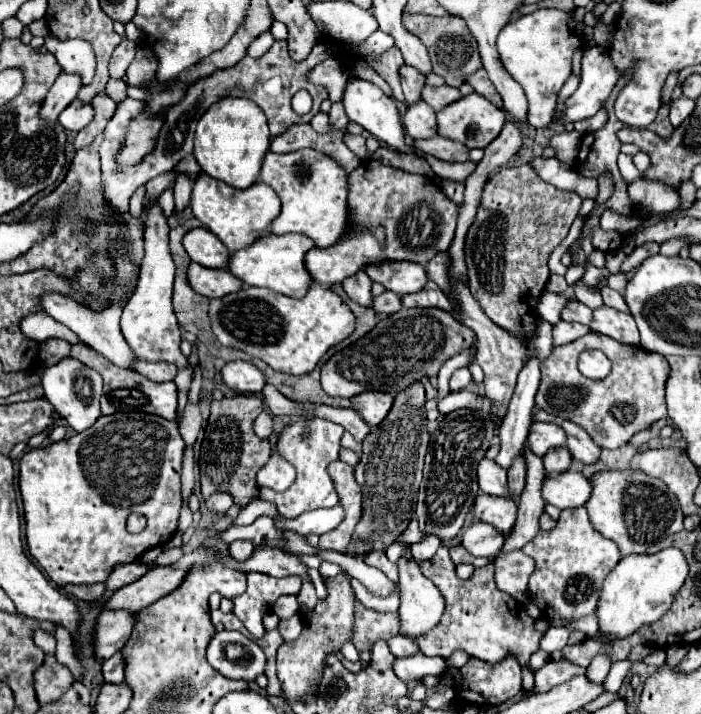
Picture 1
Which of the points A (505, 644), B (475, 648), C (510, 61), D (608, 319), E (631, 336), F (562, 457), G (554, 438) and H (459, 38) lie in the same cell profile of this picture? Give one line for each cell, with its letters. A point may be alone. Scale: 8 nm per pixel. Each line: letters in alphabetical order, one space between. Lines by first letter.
A B
C
D E
F
G
H

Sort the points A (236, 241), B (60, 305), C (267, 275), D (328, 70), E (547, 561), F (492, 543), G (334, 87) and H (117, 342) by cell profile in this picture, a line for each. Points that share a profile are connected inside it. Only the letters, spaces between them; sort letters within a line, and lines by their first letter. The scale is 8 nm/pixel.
A
B H
C
D G
E
F

